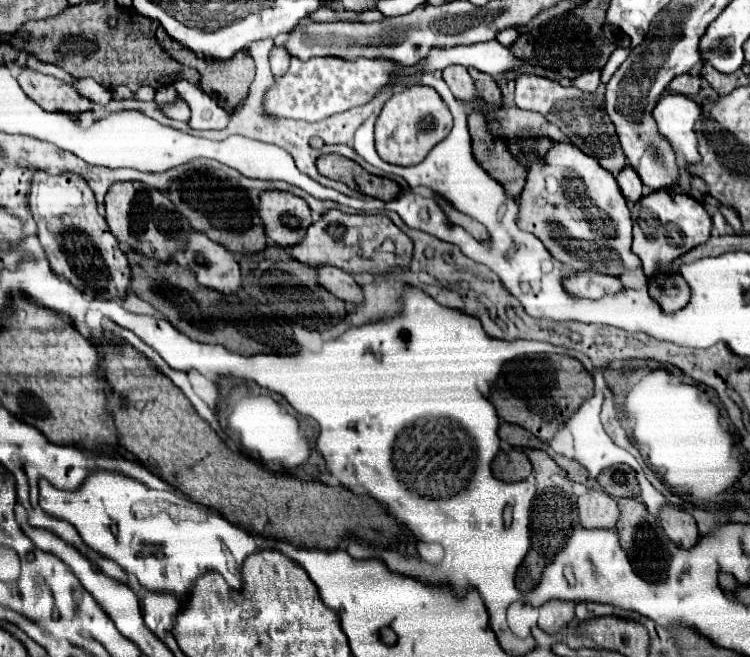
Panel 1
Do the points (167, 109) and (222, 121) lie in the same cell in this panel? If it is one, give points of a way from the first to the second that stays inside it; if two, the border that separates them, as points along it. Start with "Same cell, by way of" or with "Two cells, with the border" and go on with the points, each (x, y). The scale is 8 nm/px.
Two cells, with the border (179, 99), (181, 99), (181, 101), (186, 101), (188, 103), (188, 106), (190, 107), (191, 118), (188, 123)

